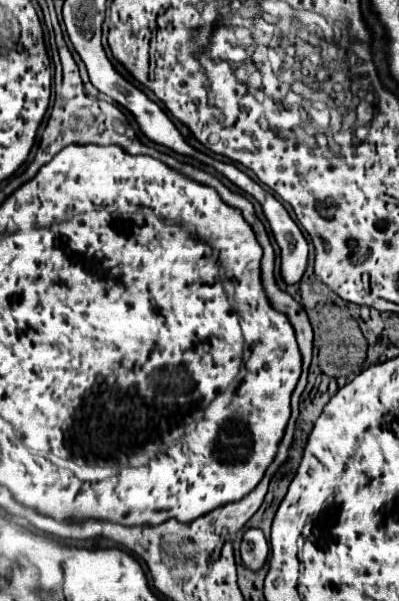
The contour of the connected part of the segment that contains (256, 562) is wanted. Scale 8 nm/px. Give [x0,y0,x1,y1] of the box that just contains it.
[240,529,270,571]

